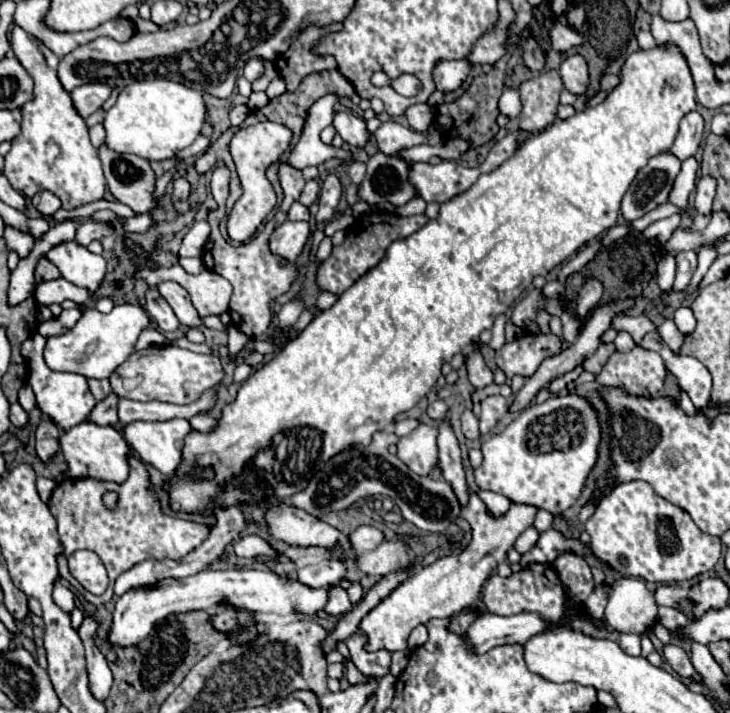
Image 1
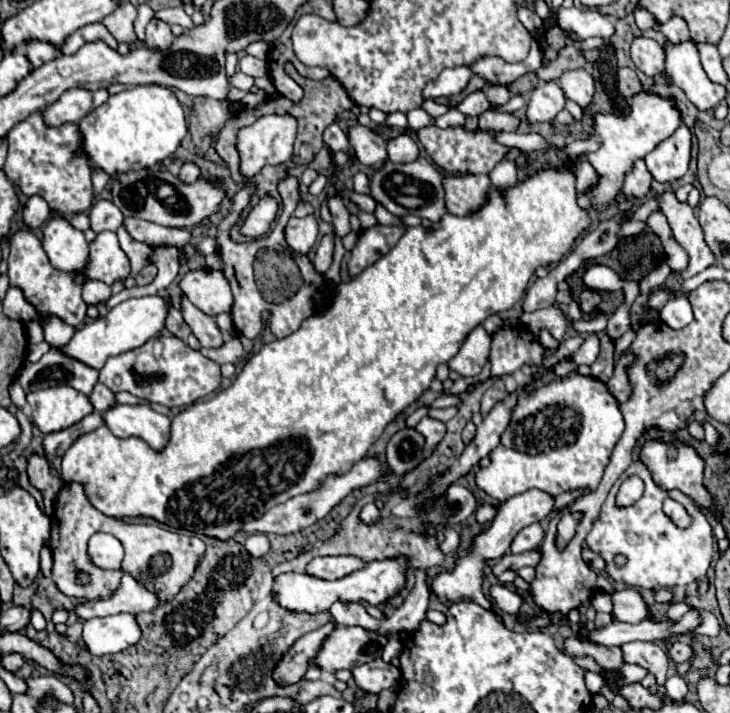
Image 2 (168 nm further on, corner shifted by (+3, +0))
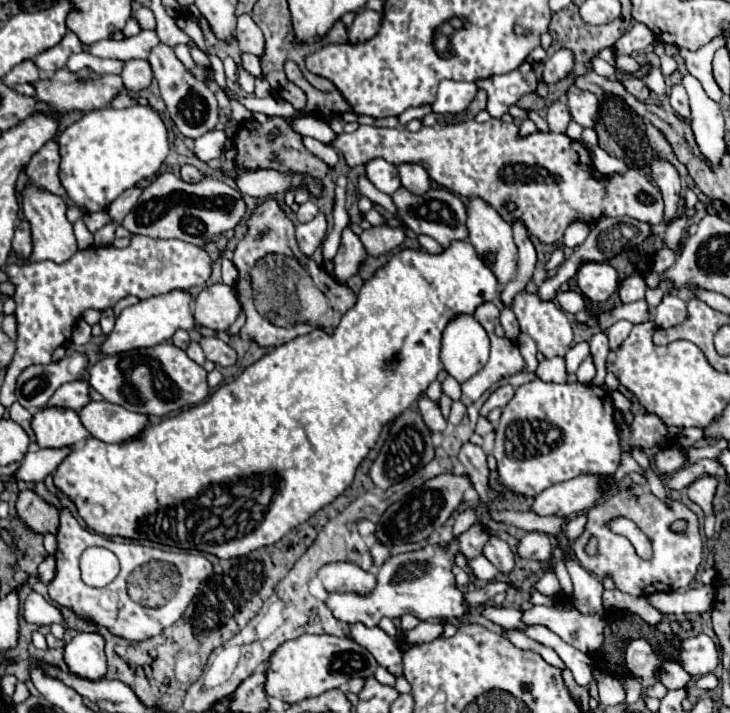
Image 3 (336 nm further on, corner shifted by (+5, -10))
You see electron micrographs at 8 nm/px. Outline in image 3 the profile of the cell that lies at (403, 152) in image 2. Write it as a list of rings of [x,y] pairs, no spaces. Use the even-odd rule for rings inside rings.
[[[405,162],[405,164],[399,164],[397,170],[399,170],[399,176],[401,176],[401,184],[407,190],[411,190],[413,194],[423,194],[431,188],[429,174],[425,172],[423,166],[413,164],[413,162]]]

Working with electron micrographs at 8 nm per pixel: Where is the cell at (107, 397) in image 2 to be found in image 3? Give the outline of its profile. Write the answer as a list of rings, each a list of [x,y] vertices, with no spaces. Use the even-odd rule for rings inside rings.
[[[75,380],[75,382],[63,384],[63,386],[53,394],[53,398],[49,400],[47,406],[63,406],[63,408],[81,410],[83,406],[87,406],[87,402],[91,402],[87,380]]]

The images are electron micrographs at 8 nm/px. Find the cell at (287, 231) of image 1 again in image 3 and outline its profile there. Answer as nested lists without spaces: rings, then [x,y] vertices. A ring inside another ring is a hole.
[[[317,214],[311,222],[307,224],[297,224],[295,228],[295,238],[297,238],[297,244],[299,244],[299,250],[305,254],[305,256],[313,256],[313,252],[321,246],[323,242],[323,236],[325,236],[325,230],[327,230],[327,222],[325,222],[325,216],[323,214]]]

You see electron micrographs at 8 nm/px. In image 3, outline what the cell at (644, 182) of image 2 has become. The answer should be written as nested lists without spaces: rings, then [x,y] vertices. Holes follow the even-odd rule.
[[[583,142],[583,146],[587,146],[587,150],[591,150],[591,158],[593,158],[593,166],[595,170],[599,170],[601,174],[625,174],[627,170],[631,170],[631,166],[619,158],[609,156],[605,150],[601,150],[599,146],[593,146],[589,142]]]

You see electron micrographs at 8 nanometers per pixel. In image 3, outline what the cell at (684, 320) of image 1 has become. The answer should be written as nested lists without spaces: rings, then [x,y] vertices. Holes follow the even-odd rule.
[[[669,294],[661,300],[661,304],[655,308],[655,316],[653,322],[659,328],[671,328],[671,326],[679,326],[687,320],[687,306],[683,300],[679,300],[677,296]]]

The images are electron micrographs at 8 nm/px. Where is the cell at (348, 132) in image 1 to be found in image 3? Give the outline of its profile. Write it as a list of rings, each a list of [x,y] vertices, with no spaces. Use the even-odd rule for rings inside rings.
[[[373,158],[371,162],[367,162],[365,174],[375,184],[375,188],[379,188],[385,194],[393,194],[401,186],[395,164],[389,164],[383,158]]]

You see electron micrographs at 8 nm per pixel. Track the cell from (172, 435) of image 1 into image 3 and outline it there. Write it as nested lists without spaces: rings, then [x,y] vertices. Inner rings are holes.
[[[89,402],[79,416],[89,434],[107,444],[137,438],[149,426],[149,418],[145,414],[129,412],[111,402]]]

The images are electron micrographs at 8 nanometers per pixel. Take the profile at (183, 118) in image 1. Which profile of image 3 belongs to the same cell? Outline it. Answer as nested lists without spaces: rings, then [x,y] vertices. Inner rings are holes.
[[[135,104],[123,110],[91,110],[81,120],[67,126],[57,136],[57,142],[61,152],[61,184],[69,200],[87,212],[107,210],[123,190],[155,176],[171,150],[169,130],[151,104]]]

